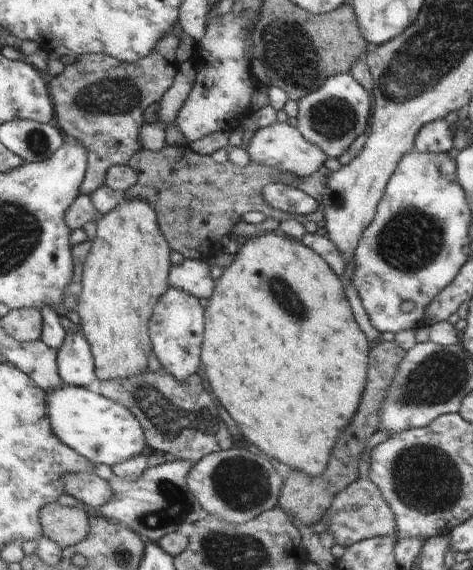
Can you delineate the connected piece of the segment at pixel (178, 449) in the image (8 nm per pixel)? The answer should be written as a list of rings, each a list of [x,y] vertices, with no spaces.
[[[162,368],[156,373],[147,370],[130,378],[103,381],[99,393],[123,404],[137,418],[151,452],[169,453],[176,460],[191,460],[195,465],[203,456],[231,449],[234,444],[213,399],[201,387],[199,374],[193,374],[186,382],[180,382]]]

